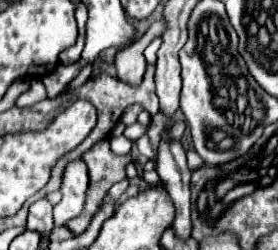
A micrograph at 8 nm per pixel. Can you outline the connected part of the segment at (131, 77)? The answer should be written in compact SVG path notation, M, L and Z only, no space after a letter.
M154 21L152 27L130 47L118 51L116 55L116 69L118 69L118 79L128 83L128 85L140 85L142 75L146 71L146 63L142 63L142 51L148 47L148 43L166 31L166 21Z

